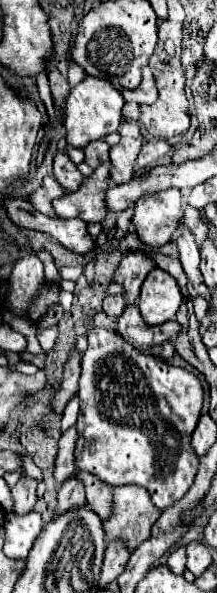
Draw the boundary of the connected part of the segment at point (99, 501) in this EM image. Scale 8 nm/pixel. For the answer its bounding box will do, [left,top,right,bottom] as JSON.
[74,471,112,519]

